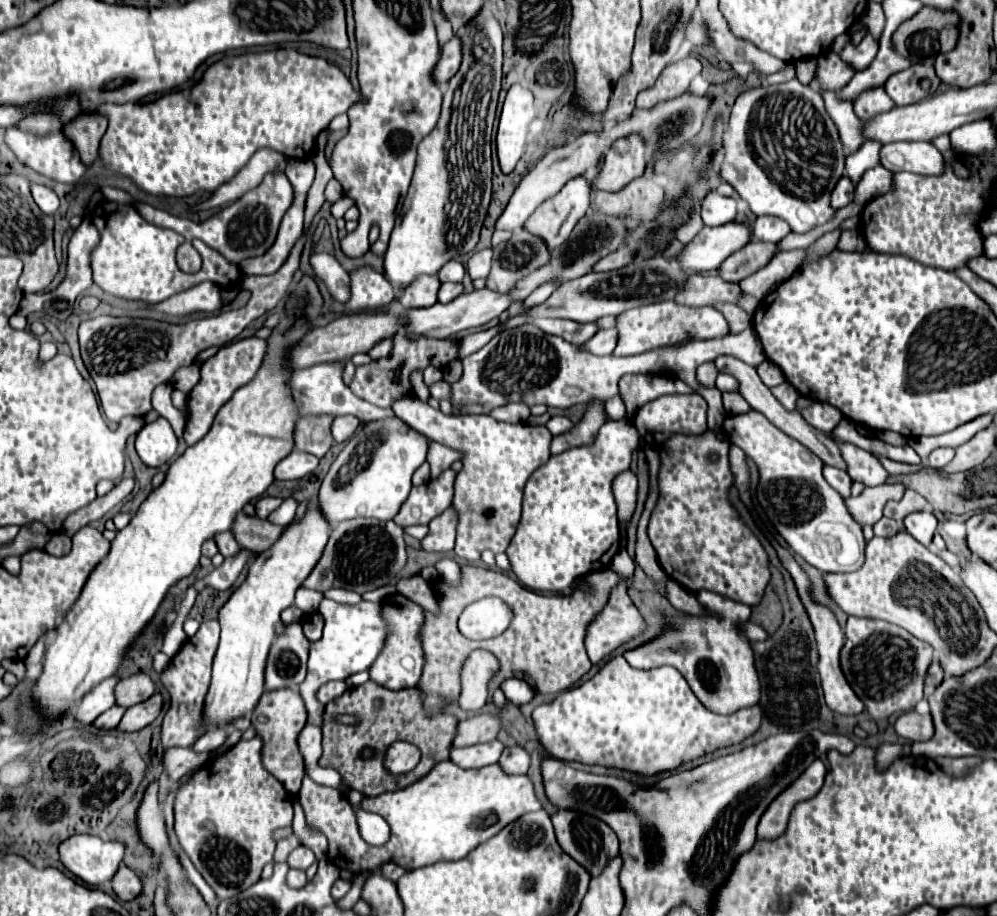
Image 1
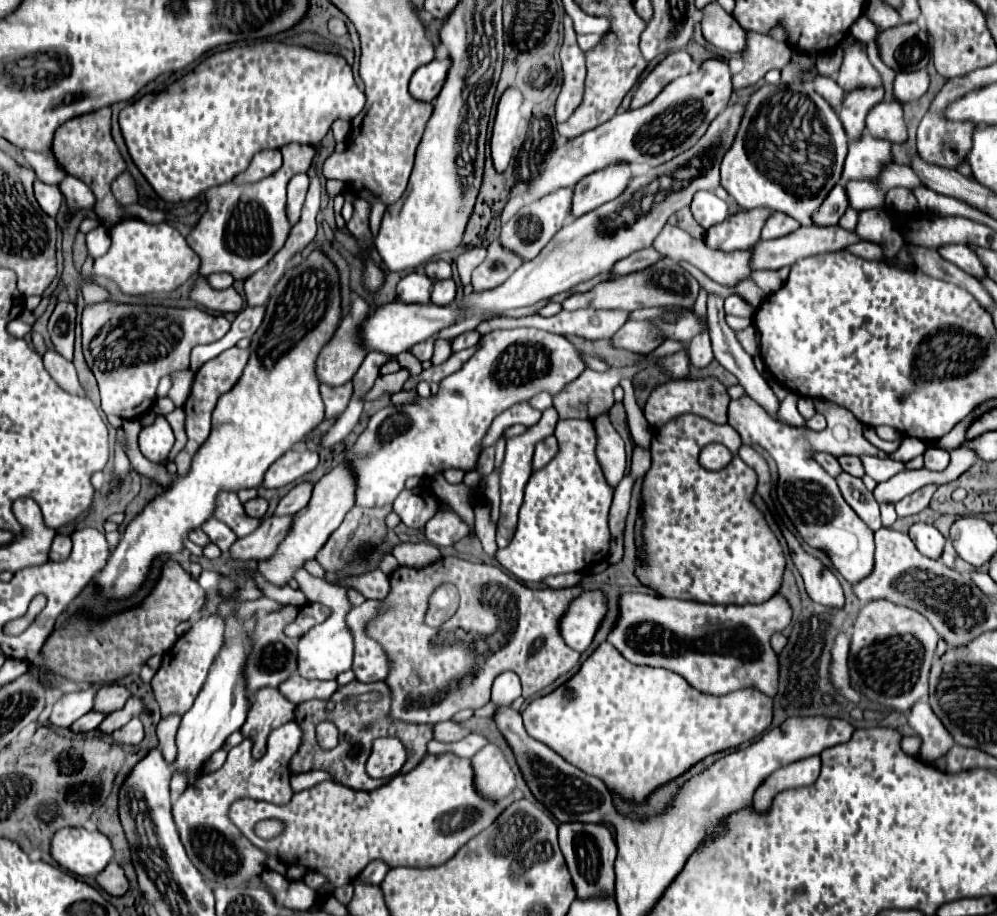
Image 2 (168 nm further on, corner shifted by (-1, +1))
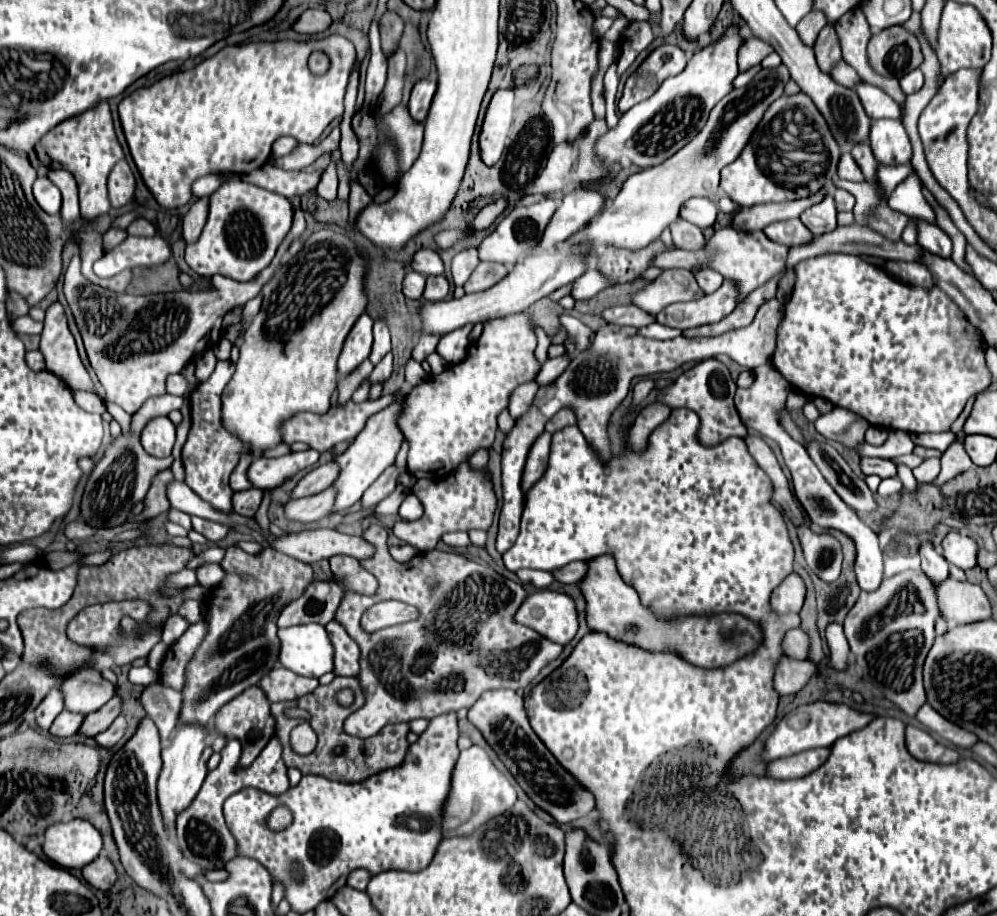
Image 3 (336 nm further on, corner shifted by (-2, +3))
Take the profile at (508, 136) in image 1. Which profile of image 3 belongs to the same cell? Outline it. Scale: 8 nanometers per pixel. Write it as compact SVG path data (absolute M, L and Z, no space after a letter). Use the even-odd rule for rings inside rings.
M512 89L496 91L486 109L486 117L478 137L480 157L486 165L494 165L500 159L508 129L512 125L512 113L514 113L514 91Z

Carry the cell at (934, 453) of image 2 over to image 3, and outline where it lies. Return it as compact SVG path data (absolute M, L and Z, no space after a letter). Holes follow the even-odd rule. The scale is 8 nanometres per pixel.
M926 459L920 467L912 469L918 483L932 483L940 473L940 459Z

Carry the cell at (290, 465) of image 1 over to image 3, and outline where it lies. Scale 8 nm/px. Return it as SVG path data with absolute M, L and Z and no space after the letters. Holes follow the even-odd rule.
M306 449L300 453L288 453L278 459L254 459L246 471L252 487L258 489L274 489L284 483L290 475L312 467L318 461L320 453L314 449Z

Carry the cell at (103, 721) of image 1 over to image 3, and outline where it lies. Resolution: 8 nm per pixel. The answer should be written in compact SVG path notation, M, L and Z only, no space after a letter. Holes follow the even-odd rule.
M62 711L54 723L50 725L50 733L56 735L56 737L70 737L70 735L76 735L76 731L80 729L84 721L84 715L80 713L70 713L70 711Z

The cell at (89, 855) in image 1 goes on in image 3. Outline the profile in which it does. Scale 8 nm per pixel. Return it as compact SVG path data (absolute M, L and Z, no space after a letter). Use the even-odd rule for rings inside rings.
M72 819L68 823L50 825L44 833L42 849L46 857L60 867L82 869L98 857L102 837L86 819Z

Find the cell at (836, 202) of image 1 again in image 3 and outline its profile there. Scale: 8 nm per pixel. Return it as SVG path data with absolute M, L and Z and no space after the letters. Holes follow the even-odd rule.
M828 195L822 203L812 205L810 209L806 209L800 215L800 221L814 233L814 235L822 235L822 233L830 233L836 229L836 205L832 195Z

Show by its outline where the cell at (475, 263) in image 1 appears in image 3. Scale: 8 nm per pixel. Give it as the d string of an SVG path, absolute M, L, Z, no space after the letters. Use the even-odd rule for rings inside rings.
M464 249L452 259L452 281L454 285L464 285L470 277L470 273L478 265L478 255L476 249Z

